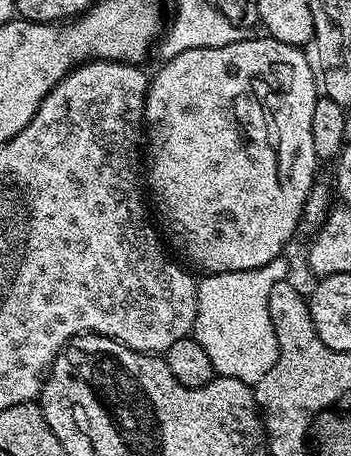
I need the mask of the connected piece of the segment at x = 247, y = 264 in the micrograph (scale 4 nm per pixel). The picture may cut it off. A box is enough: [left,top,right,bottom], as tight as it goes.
[143,35,317,273]

